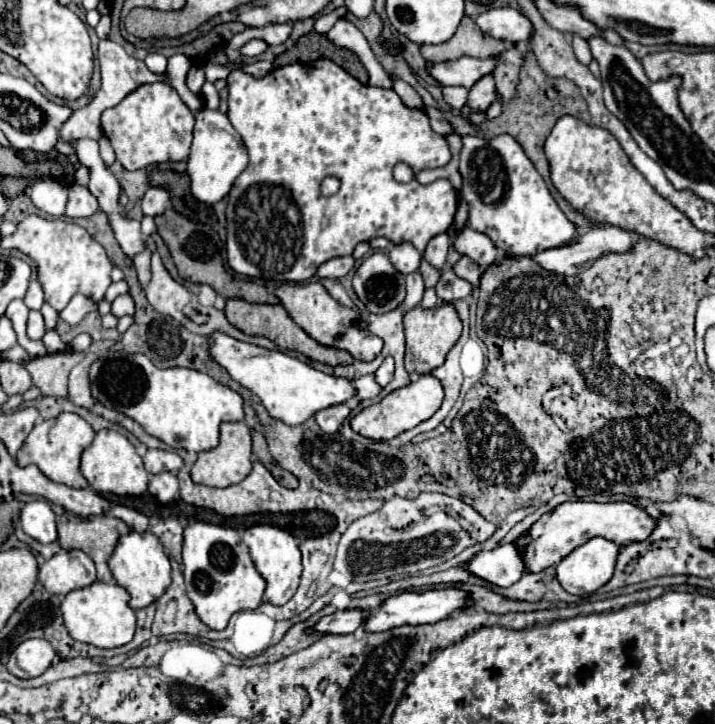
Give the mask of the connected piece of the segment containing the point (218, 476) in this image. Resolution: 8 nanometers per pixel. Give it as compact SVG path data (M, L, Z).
M245 421L239 423L223 423L221 425L221 443L211 449L211 451L203 451L193 469L191 469L191 479L199 485L207 485L207 487L229 487L235 485L239 481L243 481L249 473L251 473L251 435L249 435L249 427L245 425Z

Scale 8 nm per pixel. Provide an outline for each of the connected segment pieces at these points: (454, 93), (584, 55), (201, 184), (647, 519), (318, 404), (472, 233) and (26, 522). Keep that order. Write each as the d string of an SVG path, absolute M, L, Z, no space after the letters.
M443 87L443 99L455 109L461 109L467 103L467 89L465 87Z
M571 33L571 45L573 45L573 49L575 49L575 55L577 55L577 59L579 59L581 63L589 65L593 57L591 57L591 51L589 51L589 45L587 45L587 41L585 41L585 39L581 39L577 33Z
M203 109L195 115L195 129L193 129L193 145L191 155L187 161L187 175L191 175L191 193L197 201L213 205L221 201L233 187L237 175L247 167L249 155L241 135L233 129L227 115L213 109Z
M567 501L547 511L545 515L541 515L541 519L535 521L527 533L529 541L521 545L521 539L519 539L517 547L521 549L527 573L539 573L547 567L557 565L573 549L577 549L579 545L583 545L593 537L605 537L621 547L621 545L627 545L629 541L643 541L645 537L649 537L649 533L653 531L653 525L655 525L655 519L645 509L631 503Z
M215 331L209 341L209 357L219 363L233 381L241 383L259 399L263 401L265 409L271 417L287 423L287 425L301 425L311 415L315 415L319 409L345 403L355 395L353 385L347 379L327 375L323 371L313 369L311 365L289 357L281 351L269 351L257 345L249 345L243 341L237 341L225 333Z
M467 225L455 231L453 247L461 255L471 257L481 269L487 269L499 257L499 251L493 245L493 241L485 233L475 231L475 229L469 229Z
M43 499L31 501L21 509L21 523L23 531L37 539L39 543L53 543L57 541L57 525L55 525L55 513L51 511L51 505Z

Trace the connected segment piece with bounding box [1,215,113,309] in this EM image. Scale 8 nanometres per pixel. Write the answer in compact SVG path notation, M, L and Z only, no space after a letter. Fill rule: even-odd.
M29 215L19 223L13 235L1 239L1 247L15 247L35 261L37 277L45 289L45 301L53 309L65 309L65 305L75 293L83 293L93 301L101 301L112 283L109 275L113 264L109 261L105 249L97 241L93 241L93 237L83 227L67 223L63 219ZM93 273L103 275L103 279L93 279Z

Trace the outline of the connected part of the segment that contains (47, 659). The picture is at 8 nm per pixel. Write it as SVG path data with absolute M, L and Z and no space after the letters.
M27 639L23 641L11 655L7 669L11 675L19 679L39 677L45 669L49 669L55 657L55 649L45 639Z

